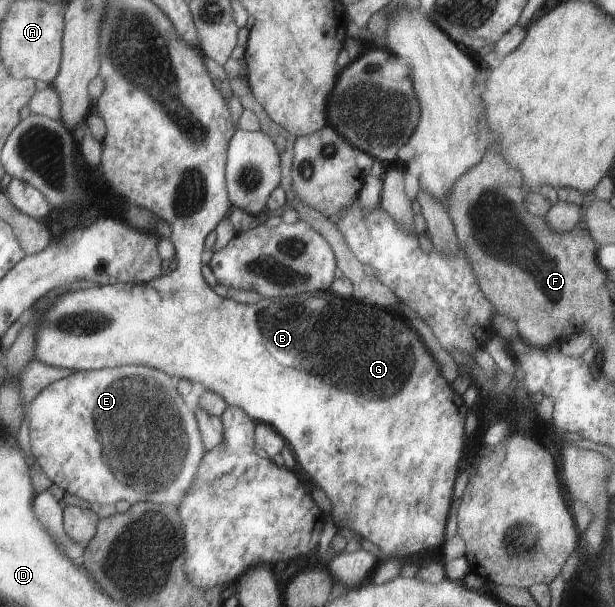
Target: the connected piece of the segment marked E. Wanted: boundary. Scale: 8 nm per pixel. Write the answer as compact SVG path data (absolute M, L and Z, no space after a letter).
M132 365L102 370L76 371L62 380L57 380L43 388L42 392L39 392L38 396L30 404L27 404L27 415L30 418L29 436L31 437L32 454L35 456L37 463L42 467L44 474L54 484L65 492L90 502L90 504L115 505L119 500L126 500L126 502L132 504L144 501L178 506L182 502L182 496L188 492L188 488L190 488L190 484L192 484L192 480L196 476L198 466L200 466L207 450L204 442L202 442L202 434L200 434L194 411L186 406L184 398L178 392L176 387L178 381L179 378L176 378L176 376L168 376L165 372L154 370L154 368Z

